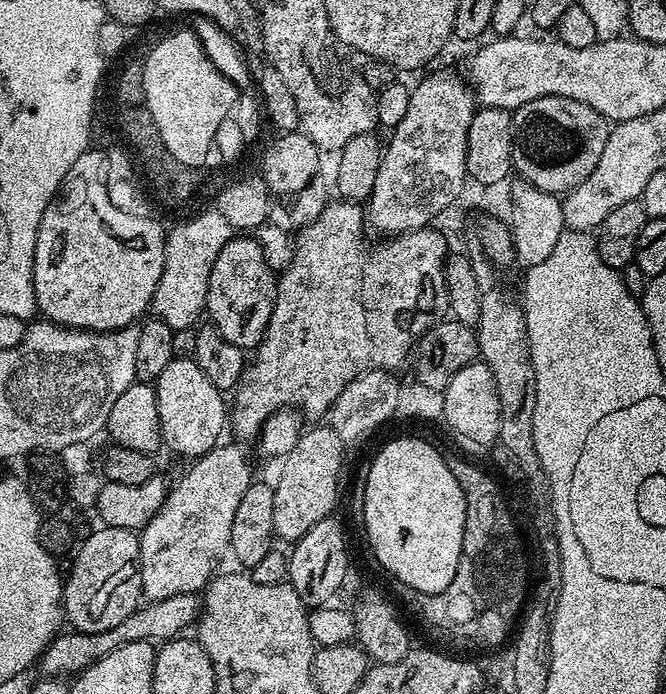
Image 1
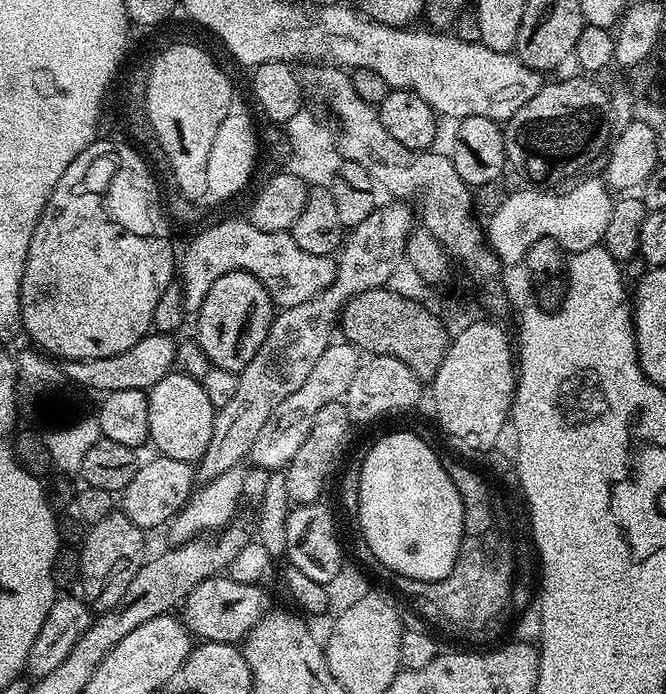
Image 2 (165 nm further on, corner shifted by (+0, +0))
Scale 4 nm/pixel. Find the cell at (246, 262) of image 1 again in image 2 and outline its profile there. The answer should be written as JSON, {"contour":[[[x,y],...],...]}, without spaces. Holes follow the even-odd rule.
{"contour":[[[231,272],[222,274],[214,286],[210,286],[210,294],[206,294],[206,302],[202,302],[200,311],[195,313],[196,332],[194,339],[206,352],[211,367],[230,370],[239,374],[242,369],[258,354],[262,342],[266,342],[266,334],[272,325],[274,305],[266,286],[254,278],[249,272]]]}

